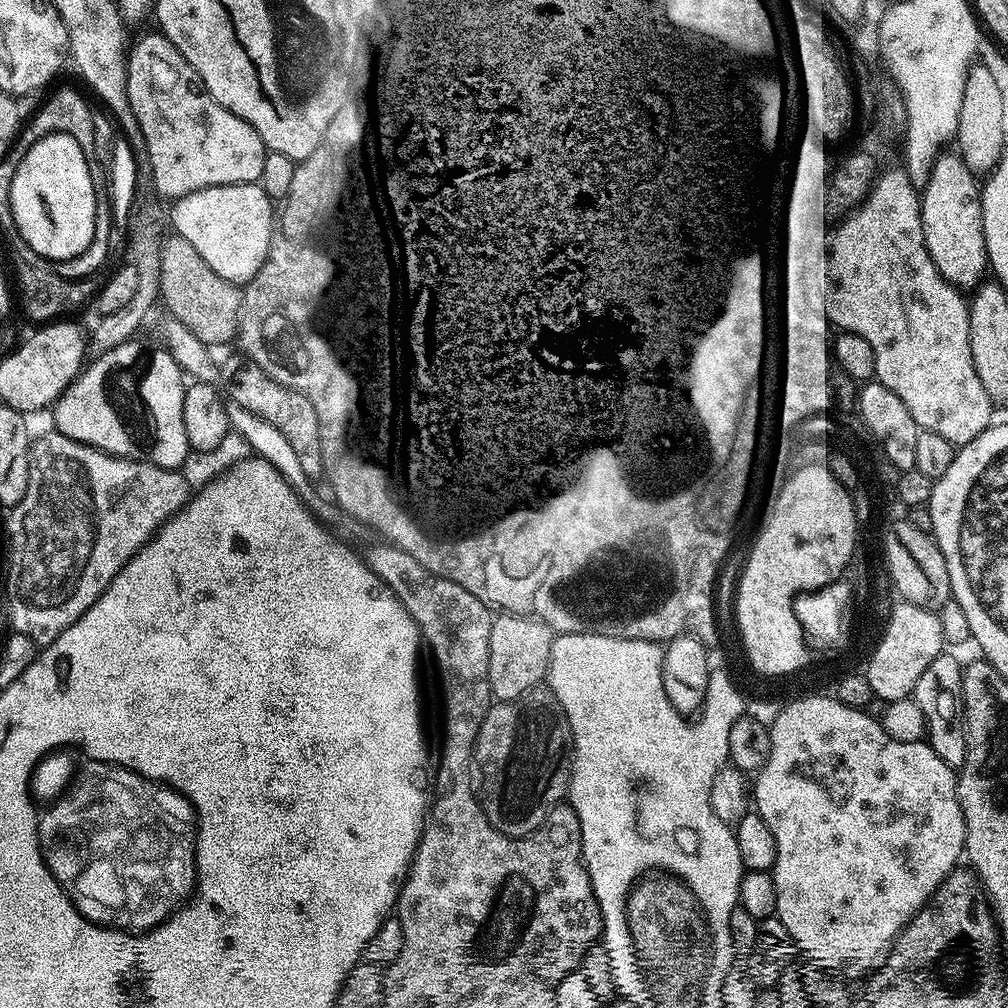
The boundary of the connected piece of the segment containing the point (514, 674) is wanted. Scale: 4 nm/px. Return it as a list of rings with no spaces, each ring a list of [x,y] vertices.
[[[500,614],[490,626],[488,681],[497,701],[513,700],[531,692],[547,677],[554,633],[550,626],[531,616]]]

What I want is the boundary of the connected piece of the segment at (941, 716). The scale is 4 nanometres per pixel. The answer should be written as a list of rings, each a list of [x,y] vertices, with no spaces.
[[[941,654],[926,666],[922,678],[918,678],[918,686],[914,693],[914,699],[922,708],[925,715],[927,728],[926,742],[950,766],[958,770],[964,765],[966,750],[968,749],[968,733],[964,730],[964,695],[962,694],[962,682],[964,681],[965,665],[960,664],[956,656]]]

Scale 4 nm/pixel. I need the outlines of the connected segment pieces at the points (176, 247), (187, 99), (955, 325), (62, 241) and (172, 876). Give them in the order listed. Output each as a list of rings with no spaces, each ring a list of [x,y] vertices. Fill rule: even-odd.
[[[172,234],[163,241],[159,284],[159,297],[161,303],[168,308],[170,312],[168,314],[179,321],[183,327],[188,329],[202,343],[214,348],[216,344],[224,344],[231,339],[232,341],[235,339],[239,331],[241,298],[243,296],[241,287],[216,274],[198,252],[194,250],[194,246],[191,246],[190,242],[181,236]]]
[[[155,34],[156,36],[144,36],[136,45],[131,45],[130,51],[127,53],[127,72],[128,72],[128,96],[130,106],[133,108],[134,116],[140,123],[139,139],[144,140],[144,148],[148,151],[148,164],[152,167],[152,184],[164,196],[172,196],[171,198],[179,198],[197,192],[203,188],[213,188],[214,186],[226,186],[227,184],[255,184],[262,174],[262,162],[266,155],[266,149],[262,138],[258,134],[258,130],[254,130],[254,126],[250,126],[247,121],[238,118],[230,110],[226,110],[219,102],[213,100],[207,92],[204,91],[200,77],[196,75],[196,71],[190,66],[190,62],[186,62],[186,58],[175,46],[167,40],[163,34]]]
[[[903,170],[883,173],[879,180],[884,183],[884,246],[878,248],[884,252],[884,274],[880,276],[884,312],[880,310],[878,316],[886,322],[886,326],[872,326],[870,347],[874,349],[875,379],[906,402],[906,410],[914,414],[914,422],[921,430],[942,434],[946,442],[963,446],[976,440],[978,434],[985,432],[994,420],[994,405],[986,390],[982,390],[982,382],[978,378],[978,370],[974,370],[974,358],[970,354],[969,301],[963,300],[958,289],[948,283],[926,250],[920,213],[922,196],[917,185]]]
[[[51,132],[50,135],[41,136],[39,140],[35,140],[33,144],[27,145],[27,147],[24,148],[24,156],[18,162],[16,172],[12,175],[10,206],[12,207],[14,222],[16,223],[16,229],[20,232],[20,236],[45,261],[75,261],[77,258],[83,257],[85,250],[88,249],[90,242],[94,238],[94,230],[96,229],[96,206],[98,203],[98,197],[96,197],[96,184],[97,181],[93,178],[88,169],[88,159],[82,154],[82,146],[78,146],[78,142],[74,142],[74,138],[70,134],[66,134],[65,132]]]
[[[89,759],[71,777],[72,785],[68,793],[57,799],[51,805],[48,813],[38,820],[38,835],[40,837],[40,853],[46,857],[48,869],[52,877],[64,888],[64,893],[71,898],[78,911],[94,924],[127,930],[133,934],[147,932],[149,928],[157,928],[162,921],[168,919],[177,908],[181,907],[193,895],[196,886],[196,809],[182,793],[174,791],[167,784],[157,784],[155,780],[147,780],[137,772],[128,768],[120,768],[117,764],[104,764],[101,760]]]

